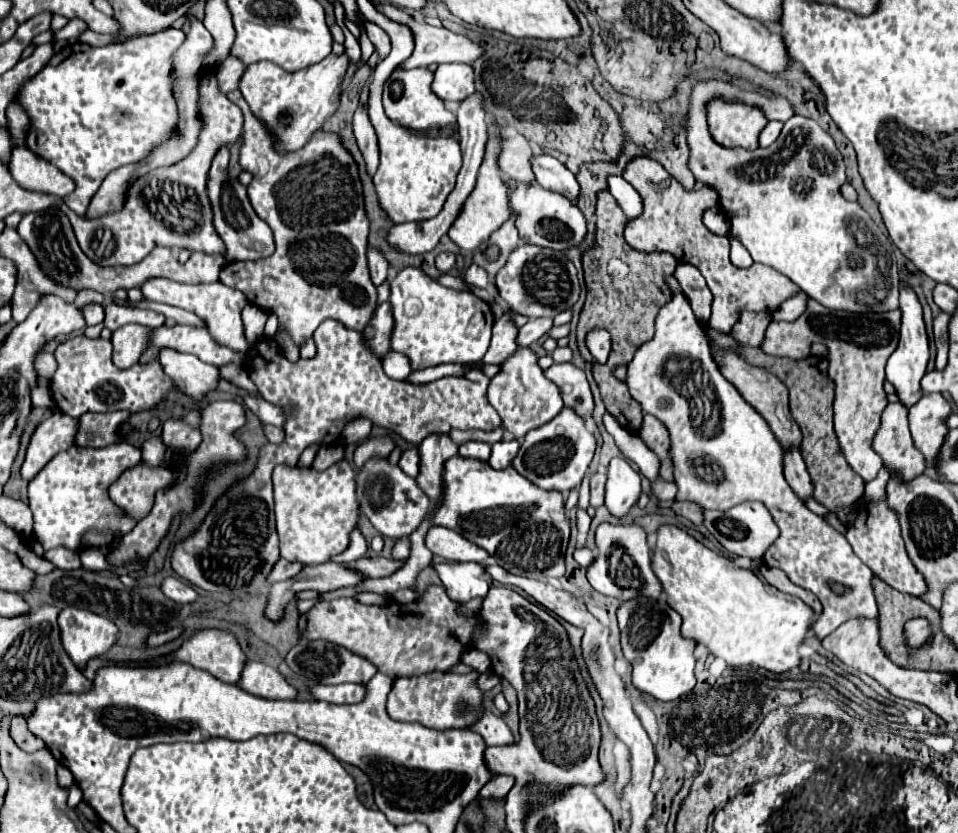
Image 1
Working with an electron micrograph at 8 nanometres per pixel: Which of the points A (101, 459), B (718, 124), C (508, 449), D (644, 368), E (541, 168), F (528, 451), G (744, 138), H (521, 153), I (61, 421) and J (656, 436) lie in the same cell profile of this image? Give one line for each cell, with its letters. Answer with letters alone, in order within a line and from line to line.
A
B G
C
D
E
F
H
I
J

